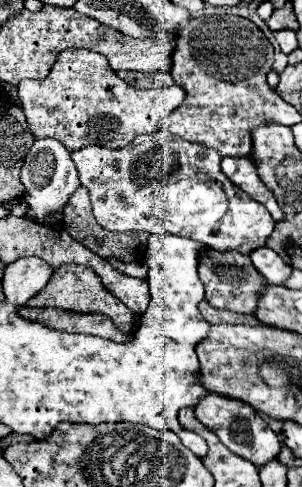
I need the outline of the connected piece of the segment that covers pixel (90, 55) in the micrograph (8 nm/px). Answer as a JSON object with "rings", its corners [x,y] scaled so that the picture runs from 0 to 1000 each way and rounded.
{"rings":[[[225,99],[192,111],[166,152],[146,164],[73,164],[60,172],[60,193],[99,271],[119,283],[185,283],[219,300],[225,312],[265,308],[278,300],[411,304],[450,279],[517,271],[530,246],[570,234],[596,218],[596,205],[609,205],[609,185],[596,177],[556,177],[543,185],[457,185],[424,177],[384,156],[384,148],[371,148],[344,115],[278,99]]]}

